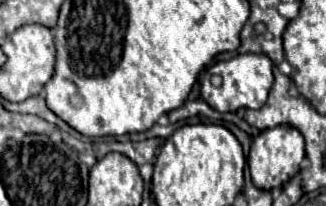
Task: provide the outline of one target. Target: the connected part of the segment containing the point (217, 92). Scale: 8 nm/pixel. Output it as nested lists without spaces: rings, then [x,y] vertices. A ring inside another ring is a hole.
[[[245,53],[245,55],[237,55],[229,61],[219,61],[213,67],[209,67],[205,71],[205,77],[201,81],[201,97],[205,99],[205,103],[221,113],[225,111],[237,111],[241,107],[247,109],[259,109],[263,107],[267,93],[273,85],[273,63],[267,55],[255,55],[255,53]],[[209,75],[221,75],[223,77],[223,85],[221,87],[213,87],[209,81]]]

